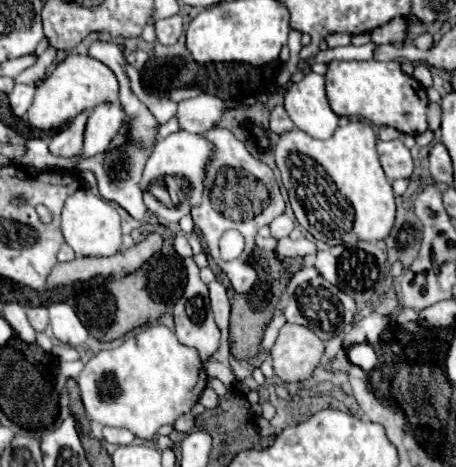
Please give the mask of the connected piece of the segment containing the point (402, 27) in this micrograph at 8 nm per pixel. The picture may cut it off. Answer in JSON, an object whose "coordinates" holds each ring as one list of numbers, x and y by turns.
{"coordinates":[[396,17,396,21,388,21,388,25,380,25,380,29,372,29,370,37,374,43,382,45,382,41,392,41,394,45,400,45,406,41,406,21,402,17]]}

